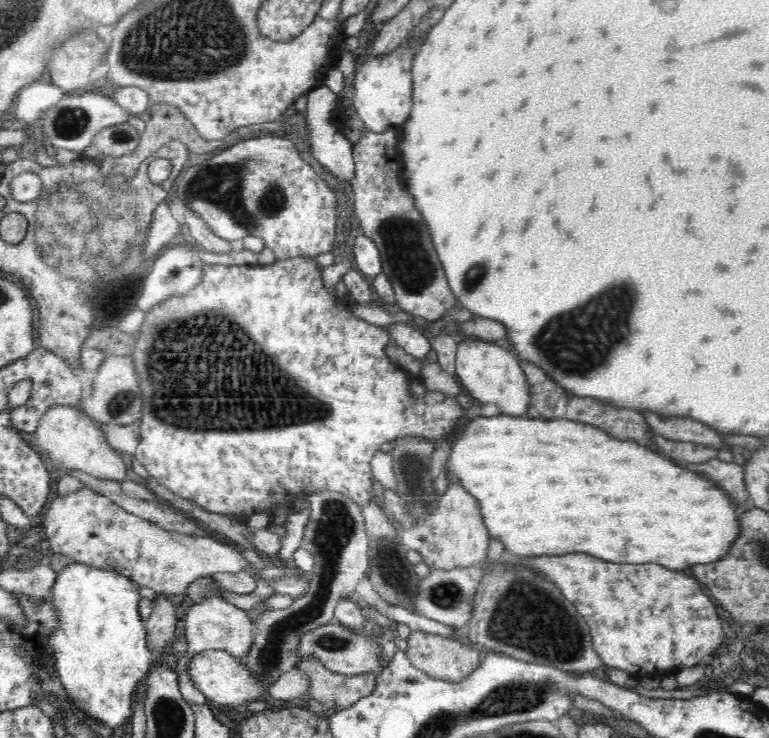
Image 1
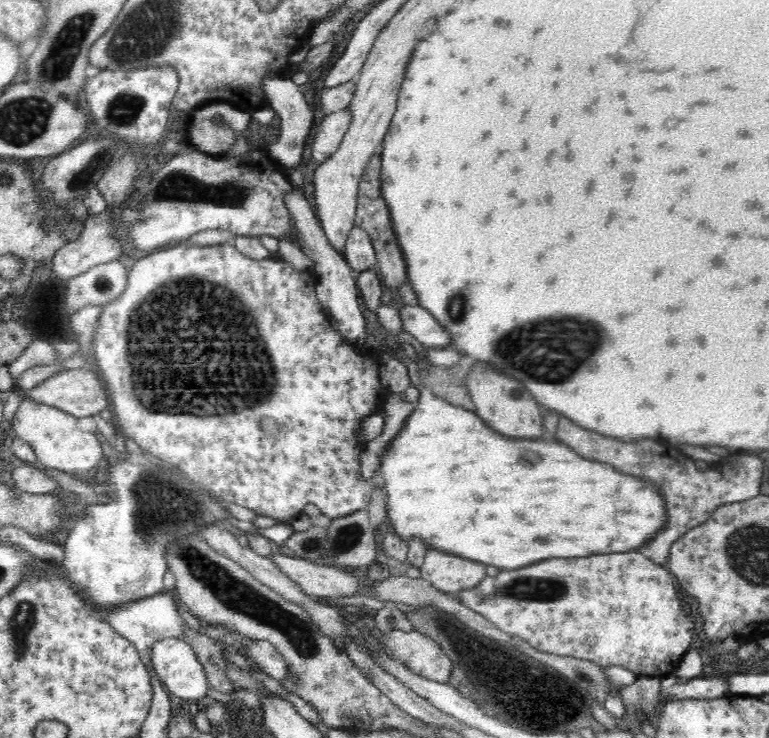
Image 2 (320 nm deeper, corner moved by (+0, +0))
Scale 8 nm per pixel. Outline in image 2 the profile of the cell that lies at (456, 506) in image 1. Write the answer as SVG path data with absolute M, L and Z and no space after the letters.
M428 548L424 557L424 562L419 568L421 577L429 582L434 588L442 592L462 592L462 590L470 590L474 586L478 586L482 579L486 576L486 565L475 560L464 558L449 552L434 550Z

